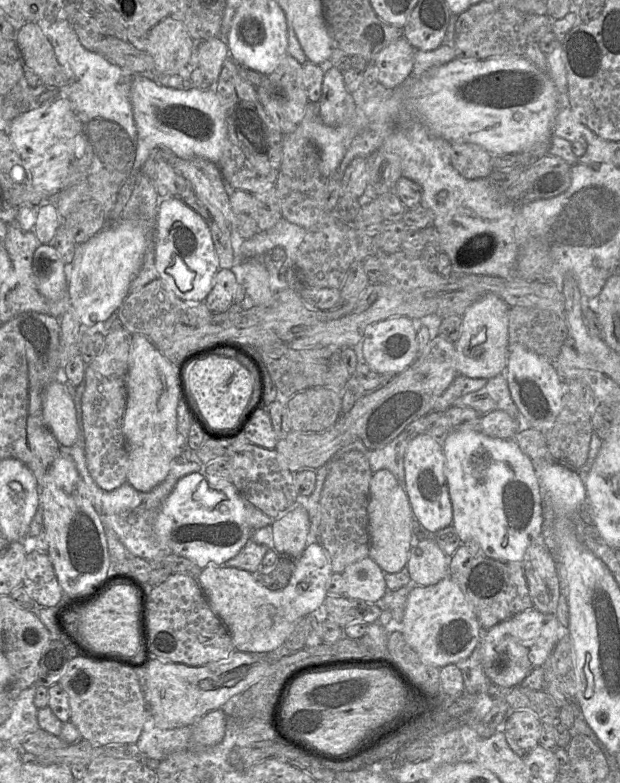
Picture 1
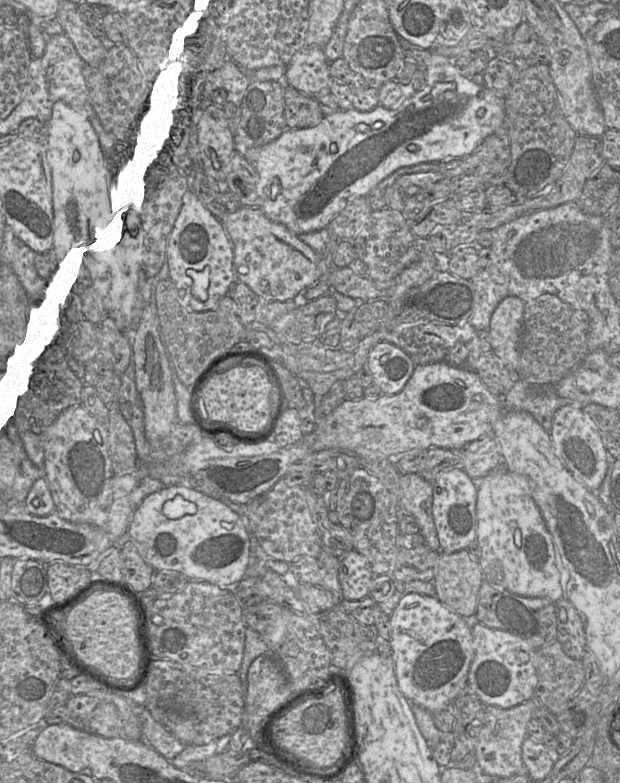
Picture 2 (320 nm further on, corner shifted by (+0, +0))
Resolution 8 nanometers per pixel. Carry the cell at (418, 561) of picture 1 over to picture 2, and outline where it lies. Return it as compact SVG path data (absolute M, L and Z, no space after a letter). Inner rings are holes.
M466 549L440 553L433 578L436 597L451 610L474 619L483 573Z

